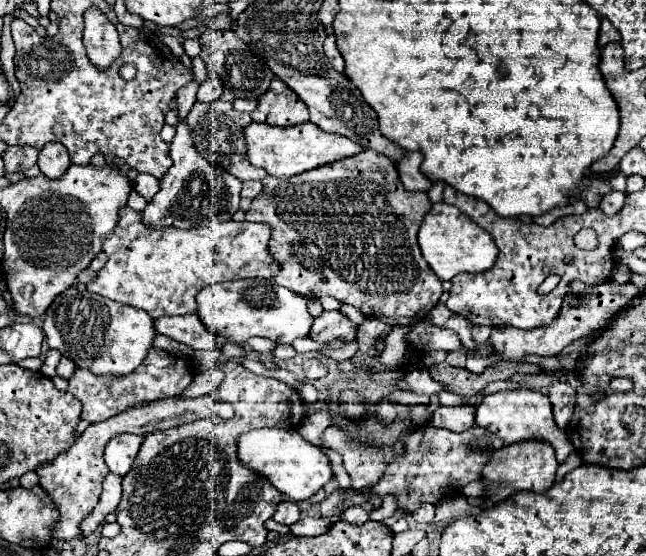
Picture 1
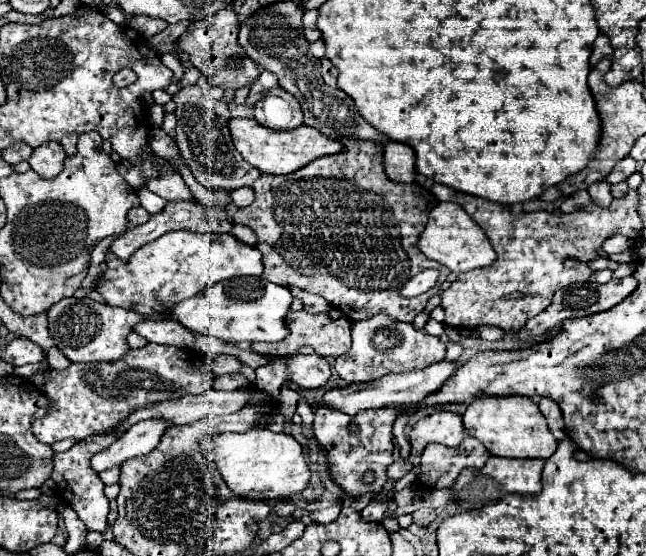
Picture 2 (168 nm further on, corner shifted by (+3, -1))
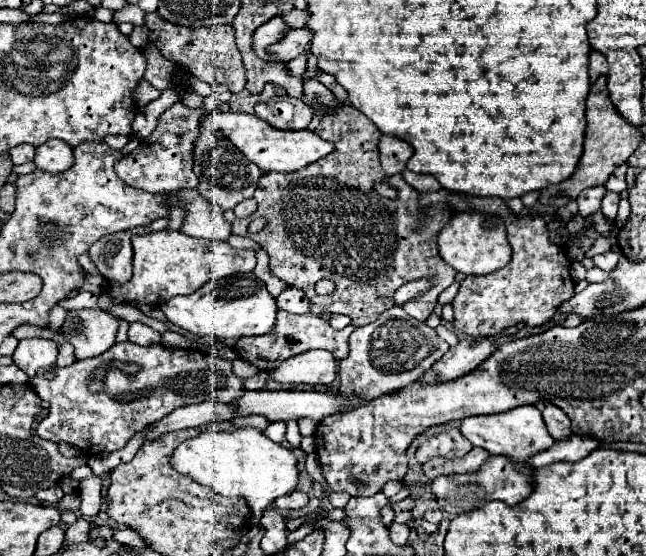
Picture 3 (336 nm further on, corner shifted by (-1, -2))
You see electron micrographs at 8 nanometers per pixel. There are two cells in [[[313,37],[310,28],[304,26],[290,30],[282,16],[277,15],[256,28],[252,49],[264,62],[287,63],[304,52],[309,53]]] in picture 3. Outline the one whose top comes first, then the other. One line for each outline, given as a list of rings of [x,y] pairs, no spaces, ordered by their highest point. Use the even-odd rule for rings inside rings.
[[[277,15],[274,18],[269,18],[254,31],[252,49],[264,62],[279,63],[273,53],[269,51],[269,47],[273,47],[274,44],[283,40],[288,32],[290,32],[290,28],[282,16]]]
[[[306,26],[294,28],[286,34],[283,40],[274,44],[273,47],[269,47],[269,51],[279,62],[287,63],[289,60],[304,54],[304,52],[309,53],[313,37],[314,32]]]

